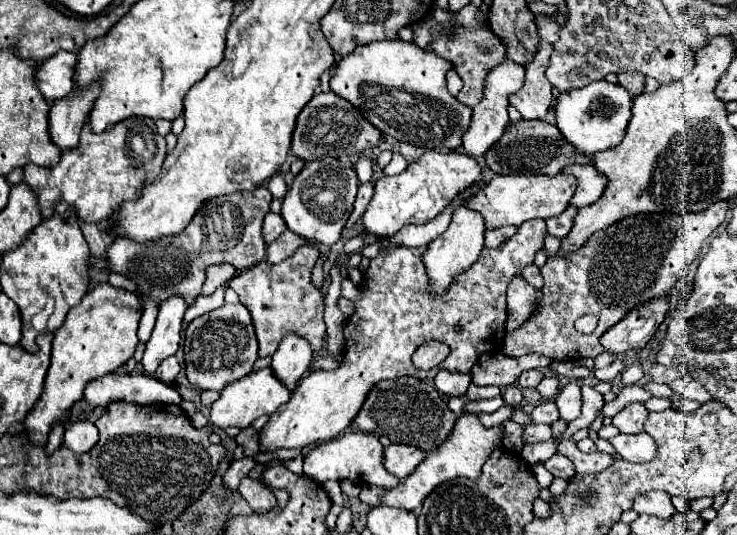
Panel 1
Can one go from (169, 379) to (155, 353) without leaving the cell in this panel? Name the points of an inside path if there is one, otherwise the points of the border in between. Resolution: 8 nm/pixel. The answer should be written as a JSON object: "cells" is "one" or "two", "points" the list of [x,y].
{"cells":"two","points":[[152,376],[156,372],[156,369],[161,365],[161,362],[163,362],[163,360],[169,359],[171,356],[175,356]]}

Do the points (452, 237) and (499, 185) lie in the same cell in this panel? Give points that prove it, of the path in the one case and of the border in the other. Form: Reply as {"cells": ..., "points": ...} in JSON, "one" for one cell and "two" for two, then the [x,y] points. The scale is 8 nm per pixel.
{"cells":"two","points":[[471,194],[470,200],[467,202],[466,207],[470,208],[470,211],[478,212],[478,215],[482,216],[486,230]]}

